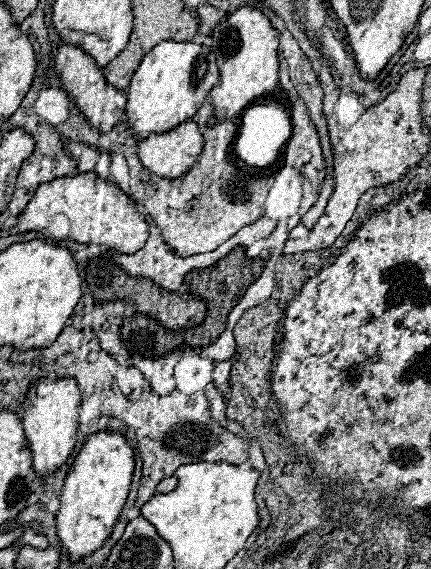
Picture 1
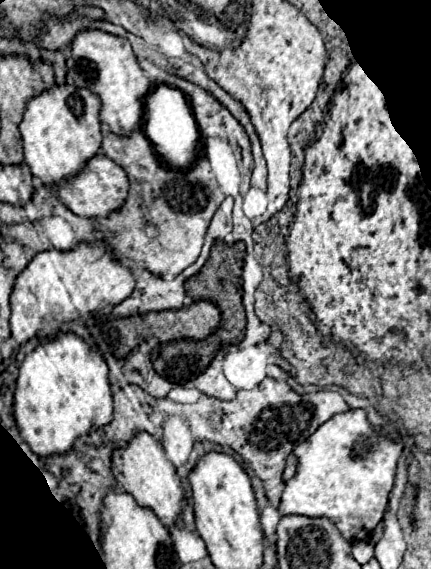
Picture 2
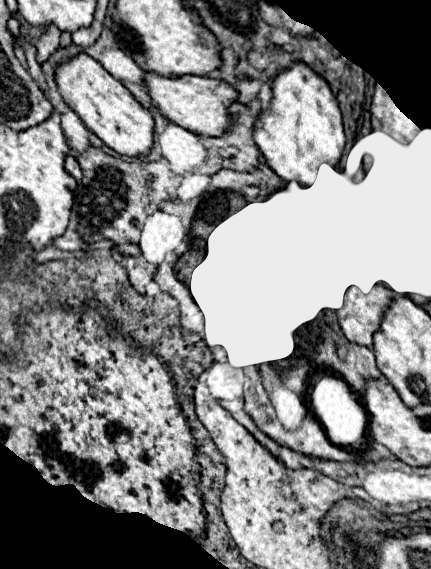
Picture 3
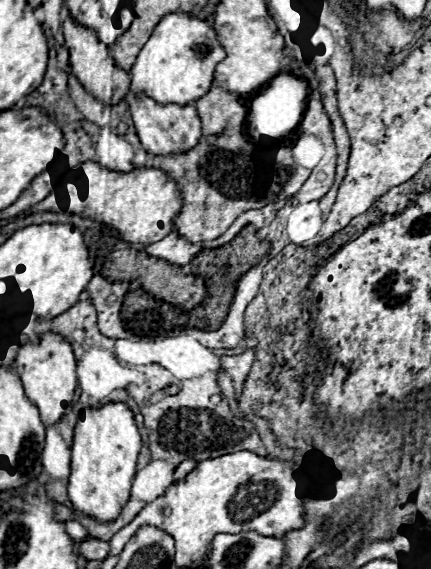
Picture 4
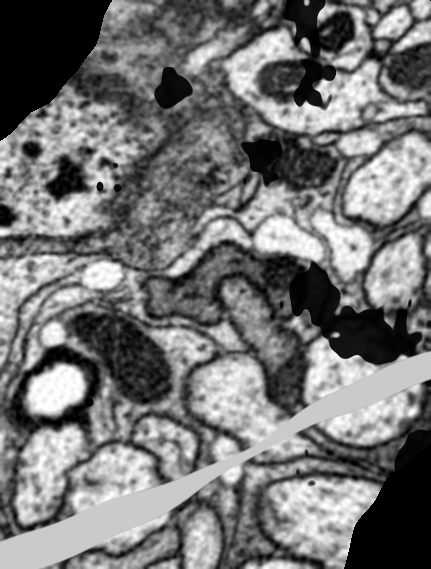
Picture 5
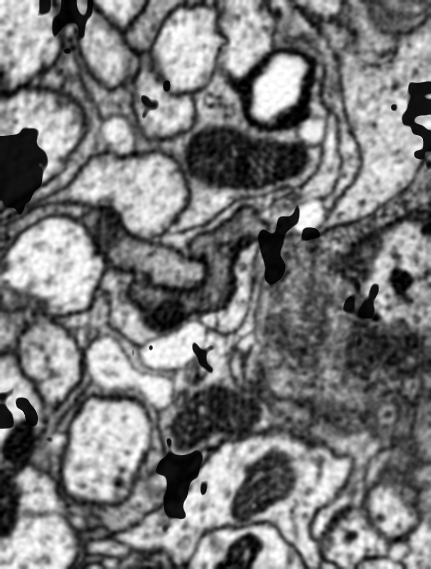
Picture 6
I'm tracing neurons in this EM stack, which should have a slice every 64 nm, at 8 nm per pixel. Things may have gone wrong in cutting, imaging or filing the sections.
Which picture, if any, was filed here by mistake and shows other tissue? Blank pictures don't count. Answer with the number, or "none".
none

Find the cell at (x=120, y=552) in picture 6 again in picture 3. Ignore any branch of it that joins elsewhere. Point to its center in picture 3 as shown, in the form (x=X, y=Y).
(x=49, y=37)

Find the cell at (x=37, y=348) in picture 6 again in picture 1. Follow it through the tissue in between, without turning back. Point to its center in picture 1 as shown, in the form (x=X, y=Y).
(x=50, y=424)

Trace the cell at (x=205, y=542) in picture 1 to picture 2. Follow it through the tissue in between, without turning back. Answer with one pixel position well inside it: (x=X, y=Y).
(x=347, y=467)

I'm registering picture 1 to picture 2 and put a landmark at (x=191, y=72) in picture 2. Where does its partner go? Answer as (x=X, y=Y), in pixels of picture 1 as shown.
(x=314, y=92)

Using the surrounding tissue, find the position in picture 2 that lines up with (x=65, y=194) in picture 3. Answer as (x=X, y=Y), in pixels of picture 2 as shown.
(x=314, y=440)

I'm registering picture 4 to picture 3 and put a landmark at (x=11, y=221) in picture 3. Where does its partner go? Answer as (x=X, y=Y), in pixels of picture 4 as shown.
(x=260, y=503)

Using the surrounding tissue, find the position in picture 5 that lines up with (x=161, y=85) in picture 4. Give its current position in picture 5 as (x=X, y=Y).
(x=150, y=467)

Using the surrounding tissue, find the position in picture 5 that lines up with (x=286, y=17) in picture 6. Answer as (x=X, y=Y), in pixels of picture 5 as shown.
(x=0, y=460)

